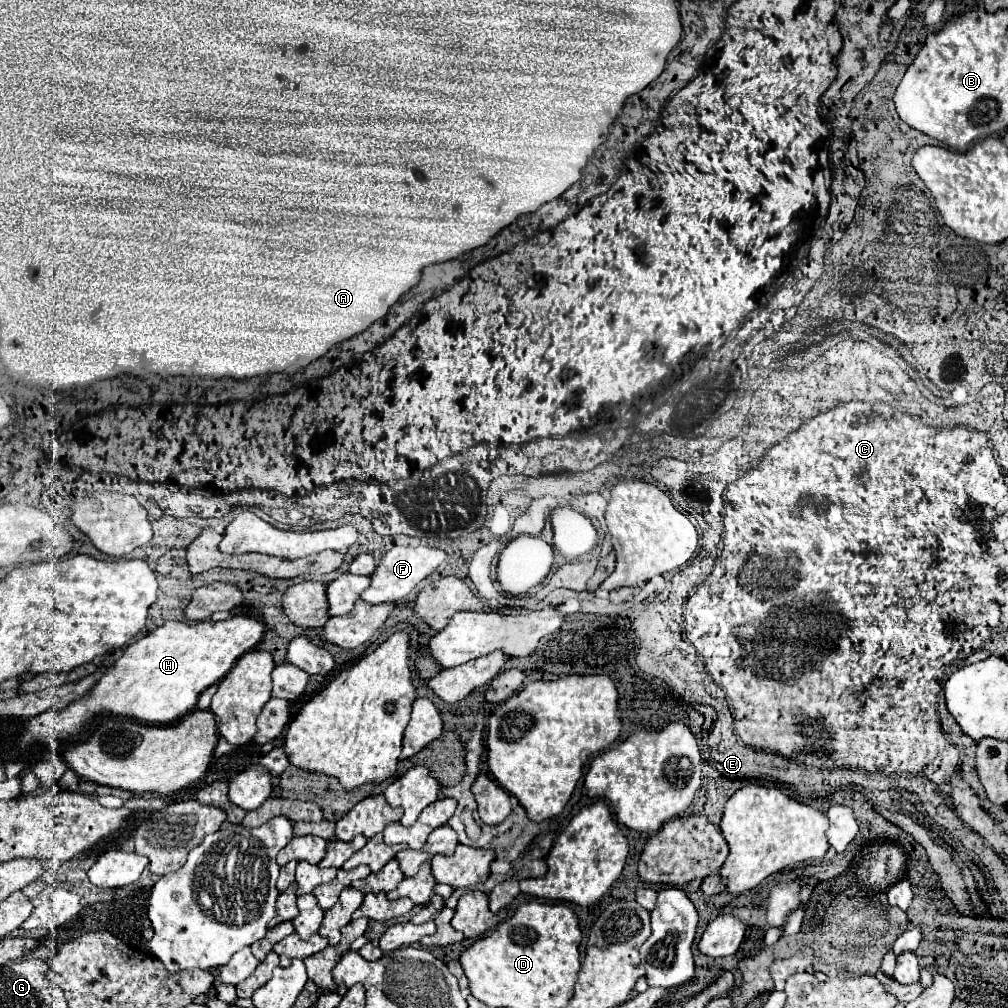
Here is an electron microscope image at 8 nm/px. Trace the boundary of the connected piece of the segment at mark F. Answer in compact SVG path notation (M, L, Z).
M394 546L388 550L378 568L372 572L372 584L366 592L362 592L362 600L370 604L382 604L382 602L400 602L406 598L424 578L428 578L444 560L448 554L440 548L432 546Z

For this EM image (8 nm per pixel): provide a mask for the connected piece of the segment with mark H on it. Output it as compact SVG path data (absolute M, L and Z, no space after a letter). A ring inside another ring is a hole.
M234 614L220 622L170 620L142 640L132 642L122 658L108 668L98 682L98 688L94 688L86 700L78 700L78 704L72 704L66 712L44 712L32 718L19 738L18 746L27 748L41 743L45 748L56 748L56 742L80 734L84 724L100 712L138 718L158 726L176 724L196 708L200 694L208 686L220 682L242 654L256 648L264 632L264 624L246 614Z

